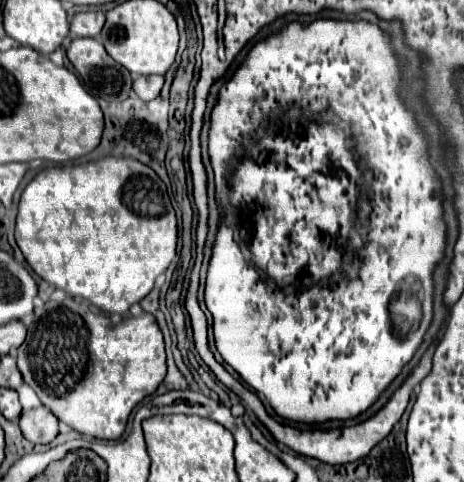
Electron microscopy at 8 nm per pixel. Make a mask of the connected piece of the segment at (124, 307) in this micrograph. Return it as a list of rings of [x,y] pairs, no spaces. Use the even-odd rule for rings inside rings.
[[[109,156],[109,158],[97,160],[97,162],[85,162],[85,164],[73,164],[73,166],[55,166],[55,168],[41,170],[27,184],[27,188],[21,194],[17,226],[15,226],[15,240],[17,240],[17,246],[21,248],[27,264],[33,268],[33,272],[37,276],[41,276],[45,282],[49,282],[51,286],[65,290],[71,296],[85,298],[91,304],[95,304],[97,308],[101,308],[103,312],[127,314],[129,306],[139,302],[141,298],[145,298],[151,292],[155,278],[159,274],[163,274],[167,270],[167,266],[171,264],[171,260],[175,256],[175,248],[177,248],[177,220],[175,220],[175,210],[171,206],[165,184],[149,166],[143,166],[143,162],[135,162],[133,158],[111,158]]]

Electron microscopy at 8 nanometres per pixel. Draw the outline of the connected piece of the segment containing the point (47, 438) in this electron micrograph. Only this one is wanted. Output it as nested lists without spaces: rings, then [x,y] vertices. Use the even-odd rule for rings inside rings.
[[[45,406],[27,410],[19,418],[23,436],[33,444],[49,444],[57,436],[57,418]]]

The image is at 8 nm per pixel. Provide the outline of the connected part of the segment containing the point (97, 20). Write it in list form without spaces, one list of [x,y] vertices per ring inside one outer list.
[[[81,12],[75,14],[71,20],[71,32],[77,34],[79,38],[97,38],[105,22],[105,12]]]

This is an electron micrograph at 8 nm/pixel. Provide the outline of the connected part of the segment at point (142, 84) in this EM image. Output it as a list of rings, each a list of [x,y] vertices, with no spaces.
[[[137,76],[133,82],[133,90],[143,102],[155,100],[161,92],[161,86],[163,86],[163,76]]]

